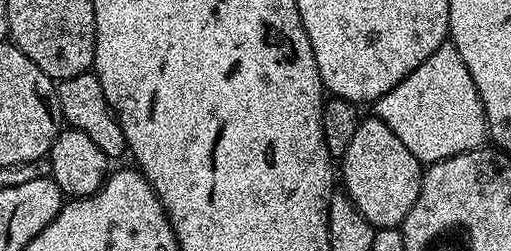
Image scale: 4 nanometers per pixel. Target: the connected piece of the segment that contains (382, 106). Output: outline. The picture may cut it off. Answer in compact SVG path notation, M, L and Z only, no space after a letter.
M450 43L437 47L437 51L433 51L421 67L405 75L393 91L385 91L385 95L374 102L373 113L421 163L482 149L489 137L481 95L477 95L473 75L469 75L457 47Z

